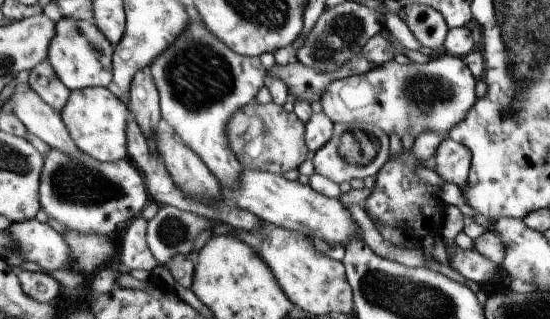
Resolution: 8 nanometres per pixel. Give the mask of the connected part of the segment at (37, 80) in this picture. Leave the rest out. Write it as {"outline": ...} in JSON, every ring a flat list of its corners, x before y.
{"outline":[[48,59,29,72,28,84,42,97,44,102,60,113,68,104,72,94,72,91,60,80,54,66]]}

